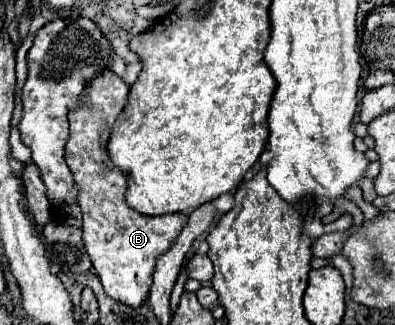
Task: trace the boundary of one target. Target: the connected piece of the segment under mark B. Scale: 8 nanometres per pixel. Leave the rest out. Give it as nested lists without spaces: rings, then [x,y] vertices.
[[[110,69],[102,71],[92,79],[82,95],[80,105],[68,111],[70,137],[66,141],[66,163],[78,185],[78,205],[82,209],[82,239],[86,253],[90,255],[92,267],[104,287],[104,291],[130,307],[140,307],[150,291],[154,261],[162,255],[178,237],[186,223],[186,215],[170,213],[162,217],[138,215],[124,201],[126,193],[126,175],[114,167],[106,153],[106,143],[110,129],[124,109],[128,97],[128,85],[114,75]]]

